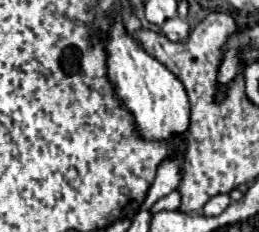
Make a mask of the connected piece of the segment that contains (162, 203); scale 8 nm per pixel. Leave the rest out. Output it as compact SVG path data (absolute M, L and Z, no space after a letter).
M171 192L171 194L167 194L167 196L163 196L161 200L157 200L155 204L153 204L153 208L151 208L151 212L155 214L155 212L163 212L163 210L177 210L179 208L179 192Z

